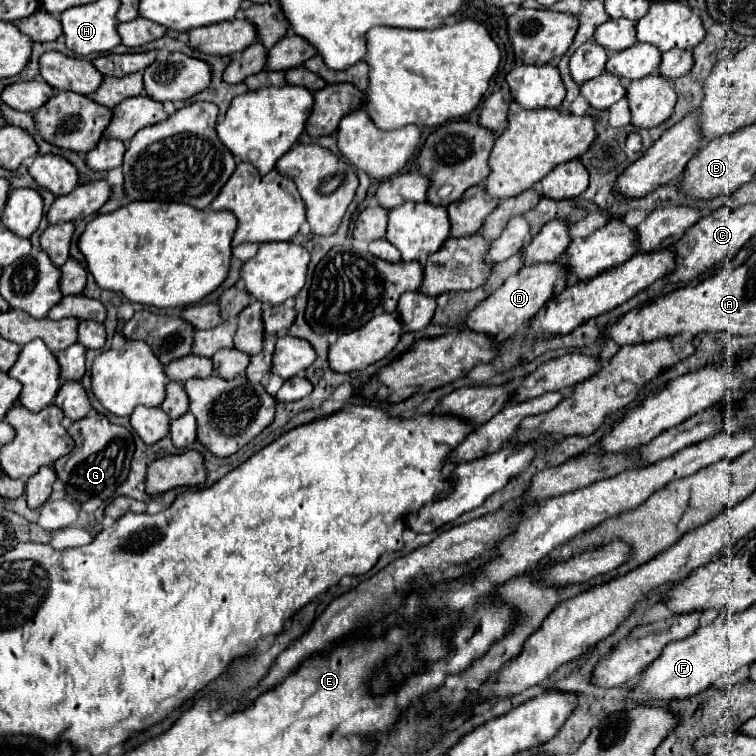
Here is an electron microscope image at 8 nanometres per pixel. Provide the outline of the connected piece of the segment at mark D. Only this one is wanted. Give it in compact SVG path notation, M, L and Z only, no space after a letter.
M538 262L524 266L518 274L510 276L496 292L492 292L484 304L478 304L474 312L470 312L466 324L476 332L492 334L498 340L508 340L516 334L516 330L532 320L554 296L558 296L566 284L566 264L562 262Z

